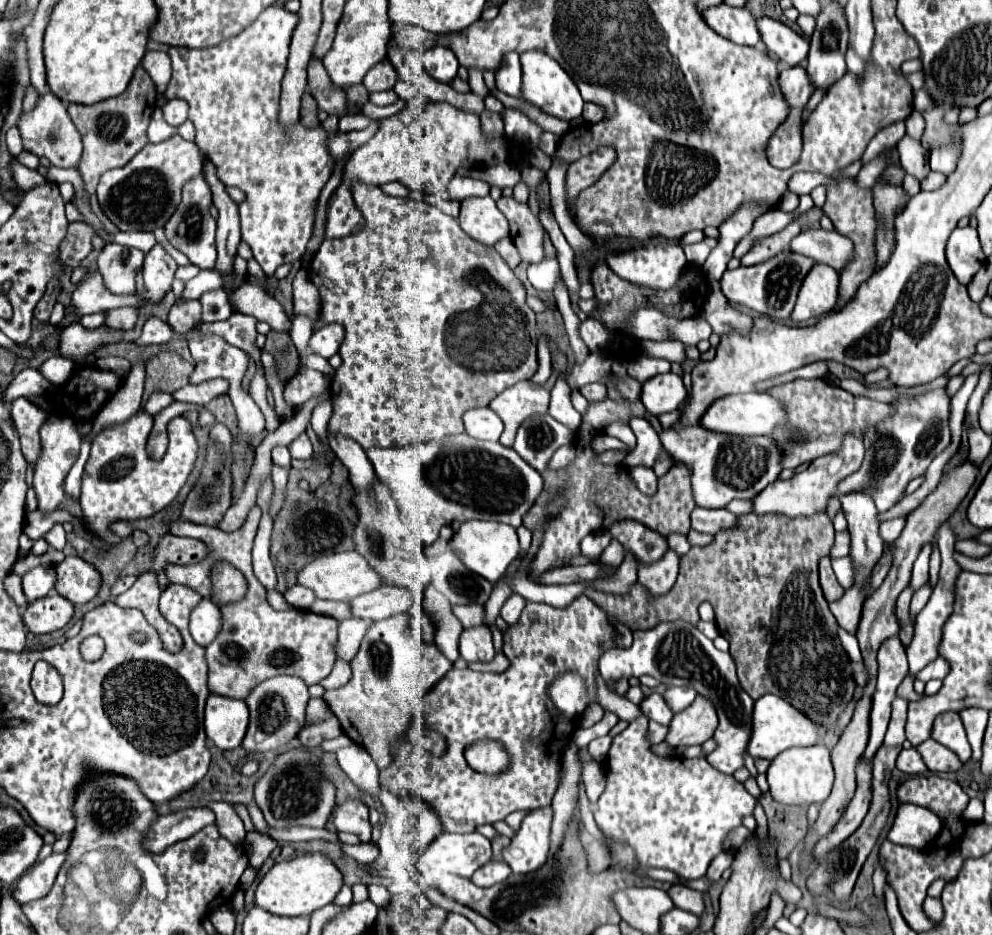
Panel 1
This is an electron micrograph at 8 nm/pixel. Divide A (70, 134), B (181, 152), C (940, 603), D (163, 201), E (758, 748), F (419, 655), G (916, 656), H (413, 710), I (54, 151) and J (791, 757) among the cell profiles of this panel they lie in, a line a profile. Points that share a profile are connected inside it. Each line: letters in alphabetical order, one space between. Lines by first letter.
A I
B D
C G
E
F H
J

